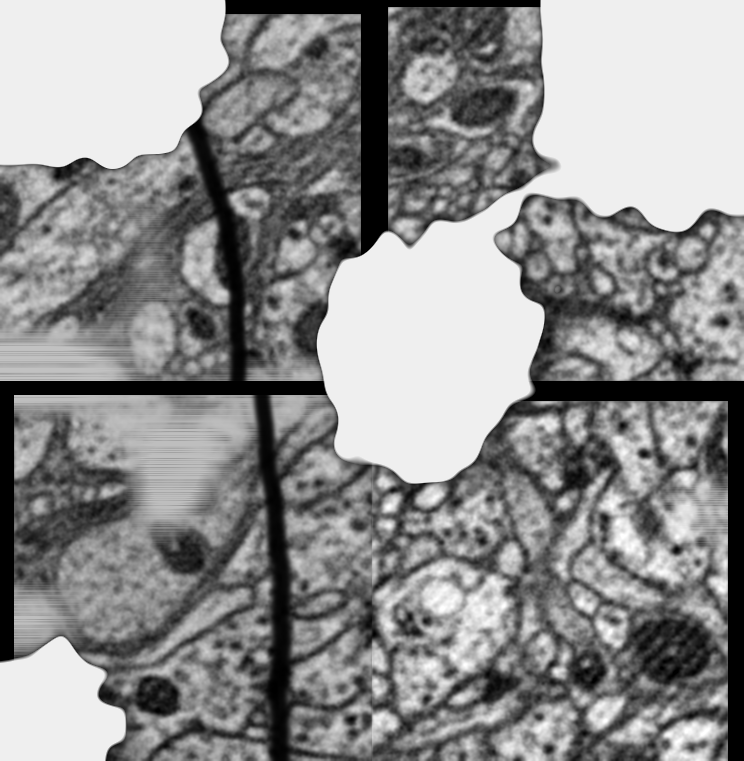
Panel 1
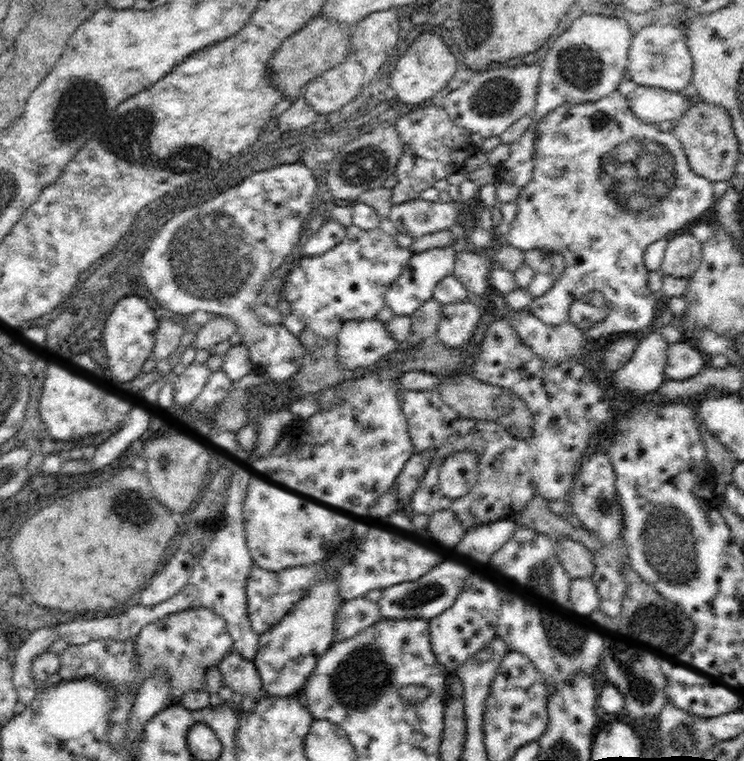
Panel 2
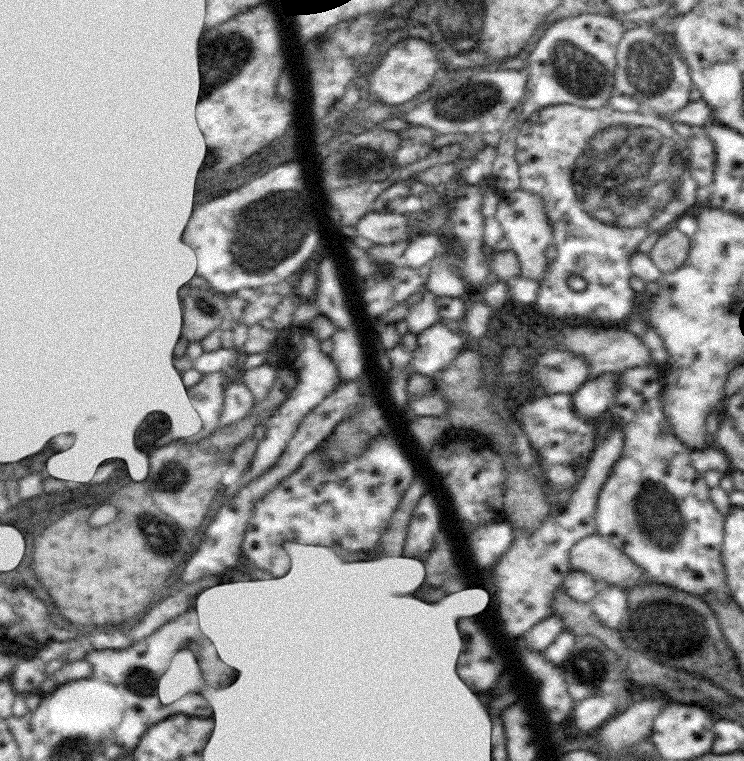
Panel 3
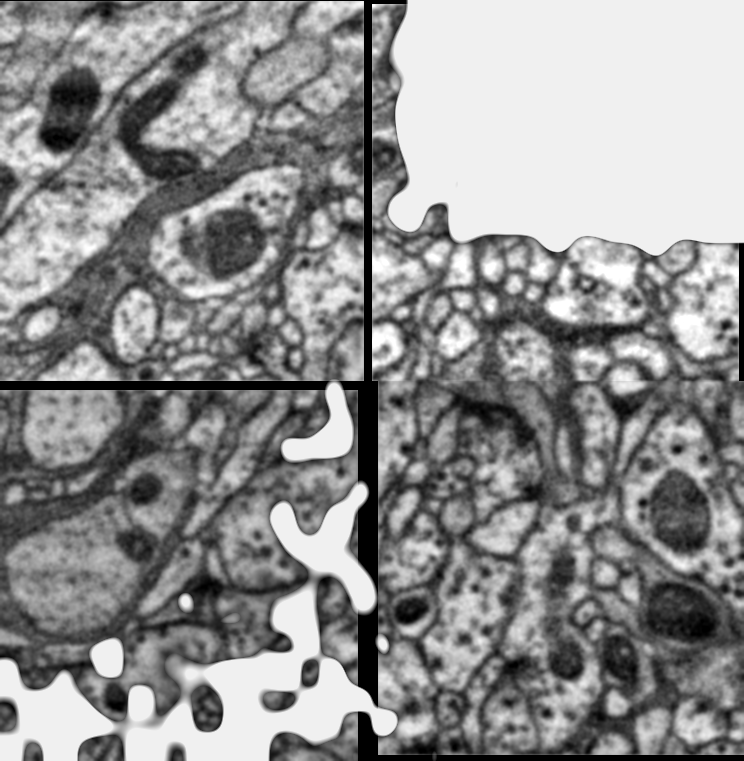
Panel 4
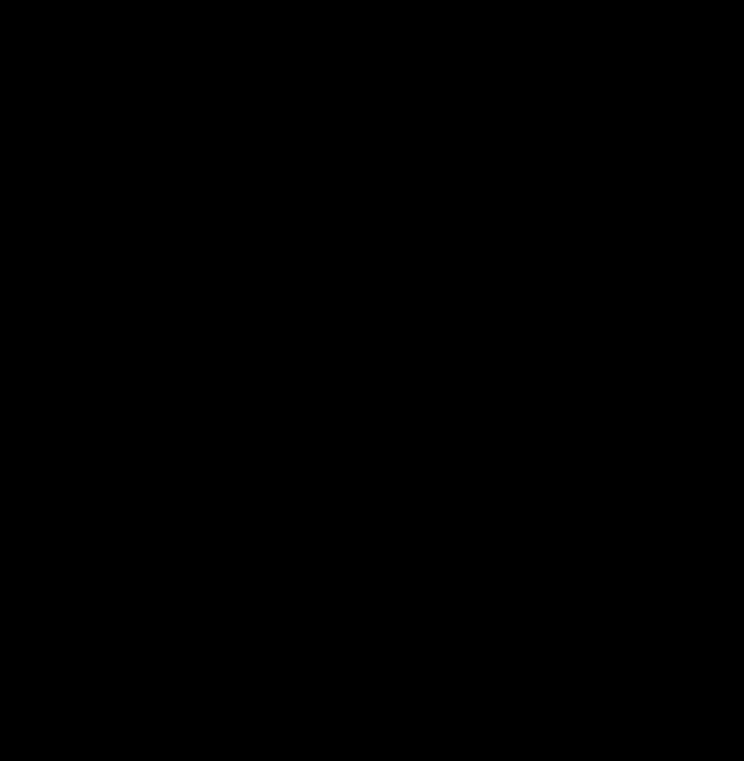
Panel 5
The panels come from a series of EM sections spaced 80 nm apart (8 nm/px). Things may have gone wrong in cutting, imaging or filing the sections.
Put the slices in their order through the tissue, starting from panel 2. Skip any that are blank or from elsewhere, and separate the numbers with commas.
2, 4, 3, 1

